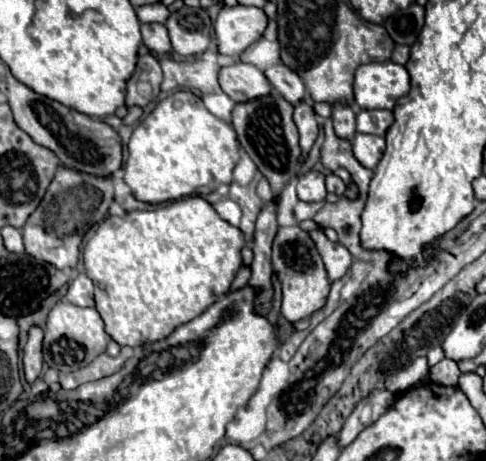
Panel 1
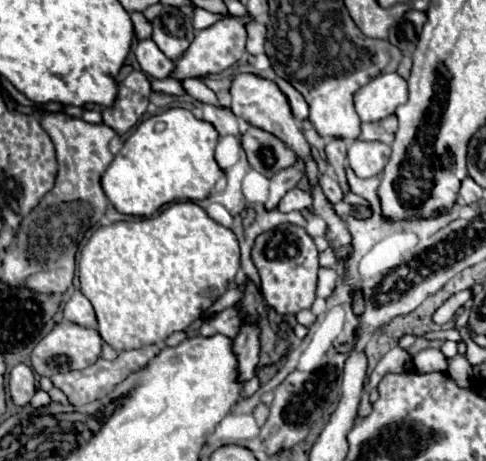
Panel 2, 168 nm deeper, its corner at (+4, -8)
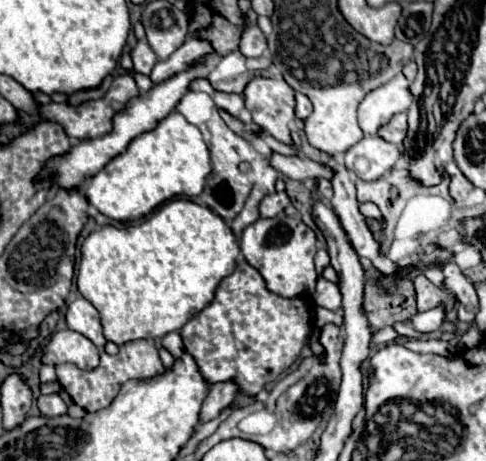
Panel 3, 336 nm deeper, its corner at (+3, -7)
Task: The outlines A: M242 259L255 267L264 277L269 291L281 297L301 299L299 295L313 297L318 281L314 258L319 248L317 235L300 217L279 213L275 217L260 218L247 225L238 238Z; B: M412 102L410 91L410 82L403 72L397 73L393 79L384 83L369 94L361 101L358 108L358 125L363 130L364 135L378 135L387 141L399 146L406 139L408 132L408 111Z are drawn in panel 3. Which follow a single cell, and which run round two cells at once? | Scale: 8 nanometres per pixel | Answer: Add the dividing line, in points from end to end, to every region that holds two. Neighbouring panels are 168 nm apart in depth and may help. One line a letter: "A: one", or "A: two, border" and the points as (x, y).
A: one
B: two, border (405, 112), (397, 112), (378, 129), (378, 134)

